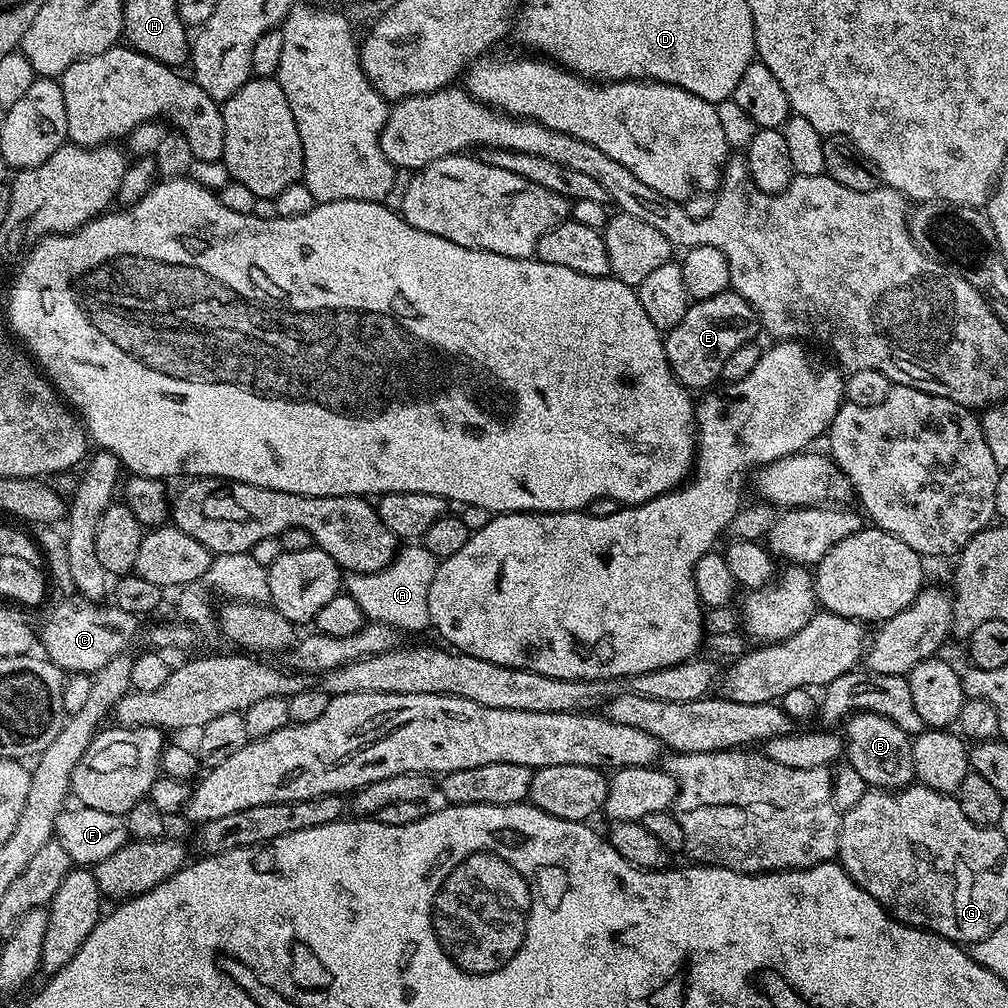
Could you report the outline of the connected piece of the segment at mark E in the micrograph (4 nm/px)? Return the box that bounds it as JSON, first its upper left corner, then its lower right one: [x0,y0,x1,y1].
[666,290,758,390]

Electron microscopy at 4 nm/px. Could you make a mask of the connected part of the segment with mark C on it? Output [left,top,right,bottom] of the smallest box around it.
[38,594,141,674]

